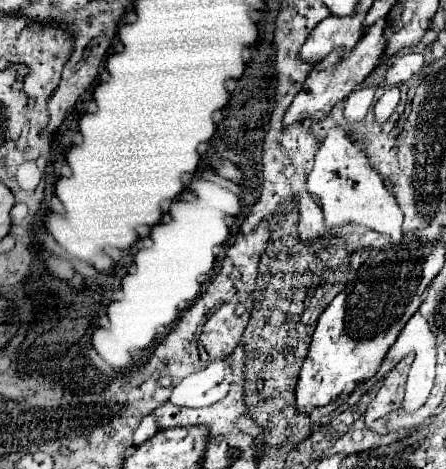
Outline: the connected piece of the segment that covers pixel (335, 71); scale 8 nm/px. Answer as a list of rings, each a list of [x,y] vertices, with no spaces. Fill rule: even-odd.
[[[387,16],[387,18],[379,20],[379,24],[373,24],[365,32],[365,36],[357,42],[357,46],[351,52],[347,52],[347,56],[343,56],[343,52],[331,52],[331,56],[321,60],[311,70],[301,92],[295,96],[291,108],[285,114],[285,126],[293,124],[297,120],[305,120],[305,118],[323,120],[337,102],[347,98],[375,70],[375,64],[379,64],[379,56],[383,56],[383,28],[387,28],[387,20],[391,20],[391,18]]]

